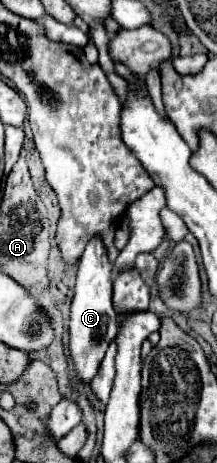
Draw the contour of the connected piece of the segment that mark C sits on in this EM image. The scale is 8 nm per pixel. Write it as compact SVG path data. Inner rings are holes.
M92 237L78 261L78 277L76 277L76 291L70 307L70 353L76 375L90 383L98 373L100 361L108 349L108 343L114 341L118 327L116 327L116 311L112 309L112 269L114 263L108 259L108 251L100 237Z

